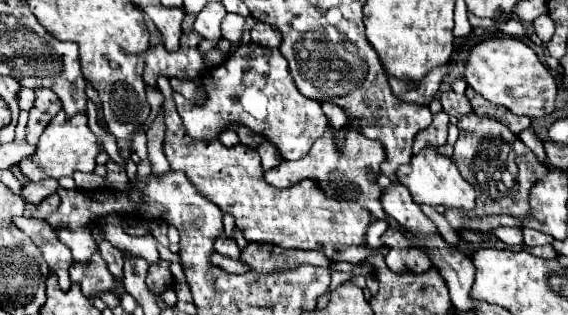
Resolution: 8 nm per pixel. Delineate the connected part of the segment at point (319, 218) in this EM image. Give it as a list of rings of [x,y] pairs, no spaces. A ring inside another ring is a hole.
[[[171,93],[165,95],[163,119],[167,127],[163,151],[171,169],[183,171],[205,199],[211,199],[223,213],[233,215],[237,229],[247,241],[315,249],[325,253],[331,261],[359,263],[371,255],[371,251],[365,249],[365,231],[371,219],[371,213],[365,207],[357,203],[337,203],[325,197],[319,187],[315,187],[315,181],[309,179],[289,189],[265,183],[261,159],[255,149],[247,145],[225,147],[219,141],[199,141],[189,137],[177,115]],[[165,109],[173,109],[171,117],[165,115]]]

